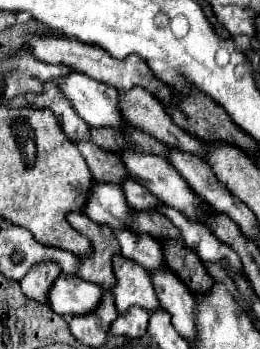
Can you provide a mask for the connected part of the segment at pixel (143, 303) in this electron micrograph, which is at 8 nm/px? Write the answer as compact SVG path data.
M113 256L113 272L115 272L115 306L117 310L127 310L131 306L141 306L145 310L155 310L159 306L157 294L151 286L149 274L139 264L123 258Z

